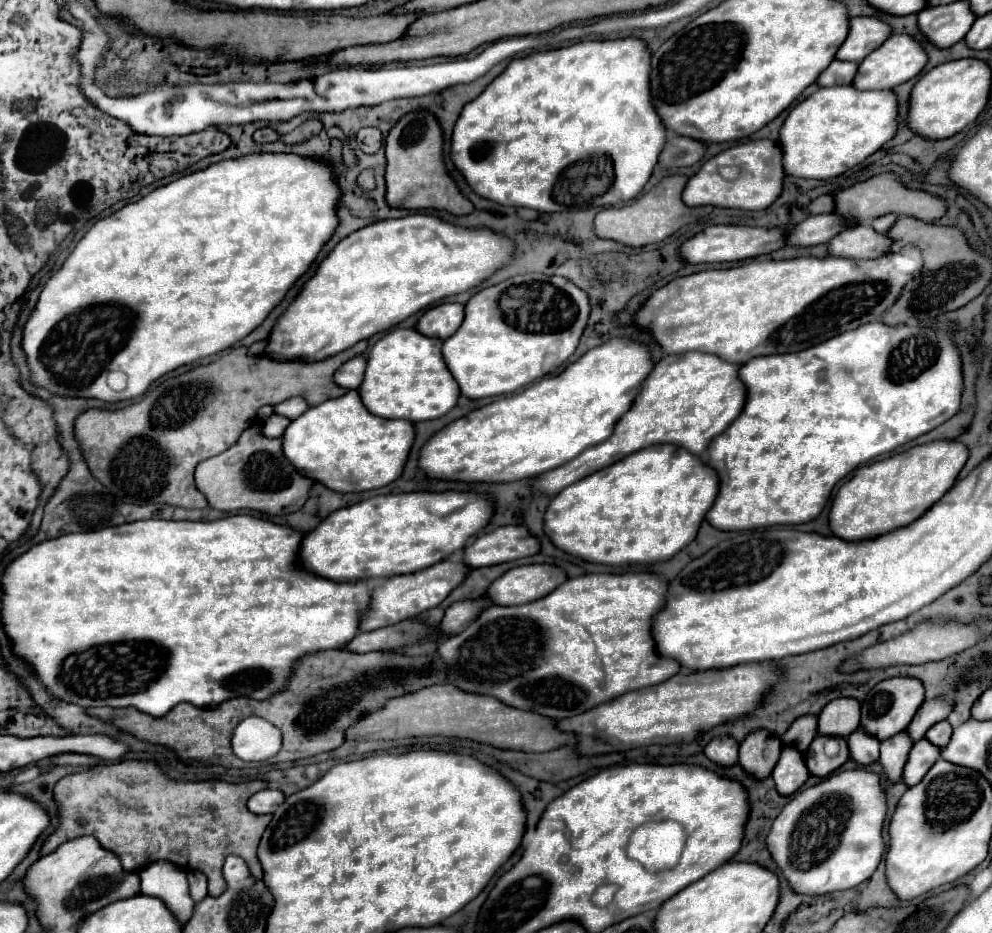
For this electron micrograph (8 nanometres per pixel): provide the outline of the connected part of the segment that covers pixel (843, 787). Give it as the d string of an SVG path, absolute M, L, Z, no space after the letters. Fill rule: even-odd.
M857 766L853 770L837 770L823 778L819 784L797 792L797 796L791 796L791 802L781 810L781 814L773 822L773 828L767 836L767 848L795 892L815 896L837 890L849 890L869 880L883 858L885 816L887 798L879 774L867 770L865 766Z

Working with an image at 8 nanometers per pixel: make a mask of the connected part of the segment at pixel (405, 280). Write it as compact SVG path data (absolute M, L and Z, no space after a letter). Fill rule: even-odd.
M409 214L409 216L403 216L403 218L391 218L391 220L381 220L381 222L375 222L375 224L369 224L353 234L349 234L347 238L343 238L333 250L331 254L319 264L315 276L303 286L303 290L299 292L299 296L295 298L295 302L287 308L287 312L279 318L279 322L275 324L271 336L269 336L269 346L267 346L267 356L275 358L275 360L323 360L323 356L333 356L353 344L357 344L359 340L365 340L377 332L383 332L383 330L389 330L393 326L397 326L399 322L403 322L405 318L409 318L411 314L419 312L419 310L425 310L429 308L431 304L439 302L439 300L445 300L449 296L455 296L455 294L461 294L461 292L467 292L471 288L477 288L479 284L483 284L485 280L489 280L497 270L505 268L505 264L513 258L513 240L507 238L505 234L501 232L493 232L485 226L481 228L461 228L461 226L455 226L435 214Z

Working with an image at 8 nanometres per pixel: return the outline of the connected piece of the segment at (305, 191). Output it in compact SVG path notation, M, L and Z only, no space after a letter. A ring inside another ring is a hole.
M263 152L263 154L247 154L243 158L223 160L223 162L211 164L205 170L181 176L167 186L155 188L139 202L127 204L121 210L113 212L111 216L95 222L89 228L89 232L77 242L75 250L69 254L61 270L49 278L49 282L45 284L39 296L35 312L25 324L23 350L27 354L33 380L39 386L45 386L47 390L61 396L83 396L83 398L99 398L105 402L119 402L119 400L141 396L149 388L149 384L161 378L163 374L183 364L191 364L199 358L213 356L233 346L235 342L243 340L269 316L269 312L277 304L281 304L289 288L309 270L309 266L315 262L321 248L335 234L339 226L337 204L341 200L341 194L343 192L337 182L337 174L333 170L333 164L327 162L327 158L311 158L311 156L283 154L283 152L277 152L277 154Z

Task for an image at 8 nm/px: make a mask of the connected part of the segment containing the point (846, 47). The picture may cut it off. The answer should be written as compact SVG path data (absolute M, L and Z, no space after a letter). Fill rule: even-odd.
M857 16L851 18L851 30L841 50L837 52L839 60L857 60L861 62L873 50L877 50L893 34L891 26L877 16Z

